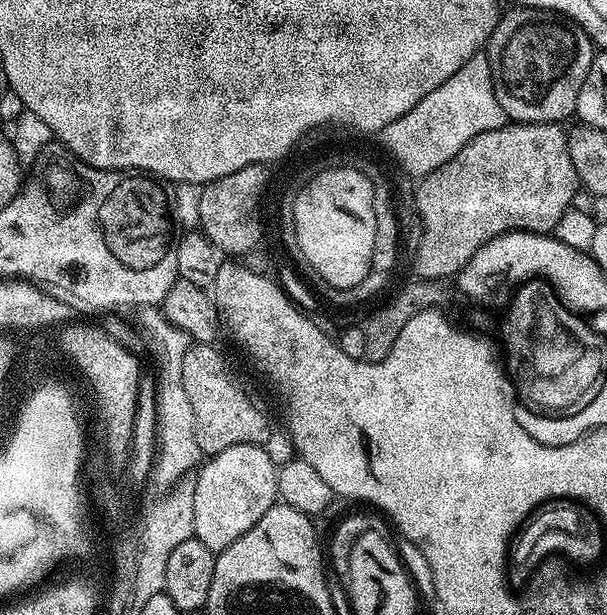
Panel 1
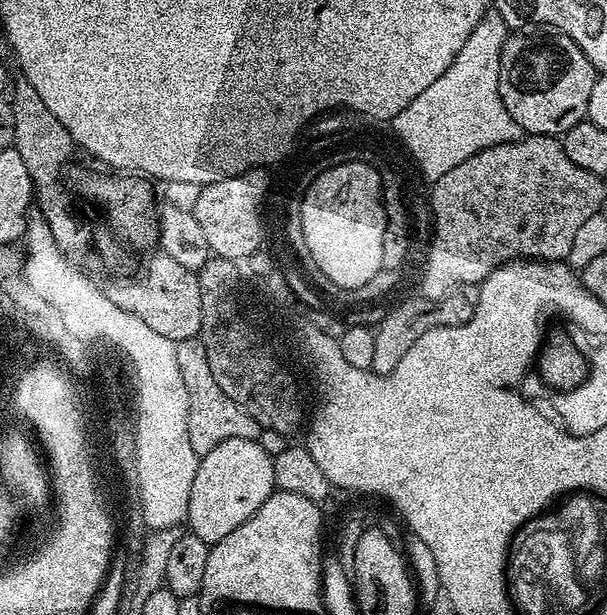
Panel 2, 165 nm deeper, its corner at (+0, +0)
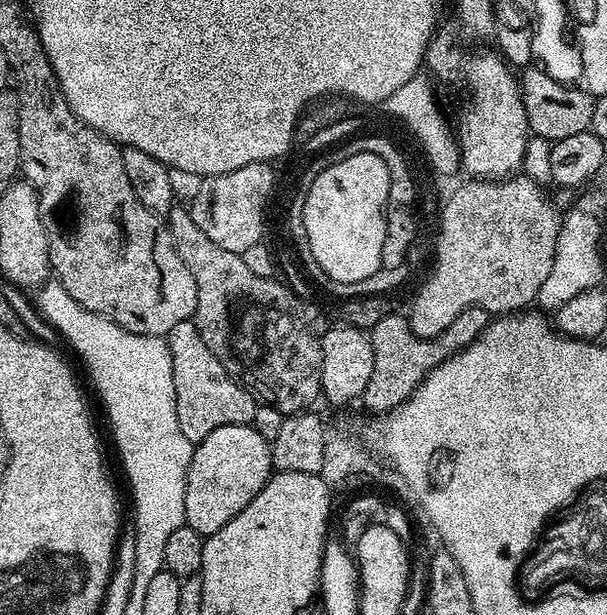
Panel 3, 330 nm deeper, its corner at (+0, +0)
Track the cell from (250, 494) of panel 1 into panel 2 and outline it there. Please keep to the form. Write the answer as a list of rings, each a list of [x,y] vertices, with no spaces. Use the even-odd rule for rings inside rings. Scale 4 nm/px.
[[[230,438],[230,442],[222,442],[222,446],[214,446],[210,454],[200,457],[194,486],[190,486],[186,521],[190,531],[211,546],[222,542],[226,534],[238,530],[238,526],[250,519],[276,488],[272,458],[262,450],[259,442],[246,438]]]

